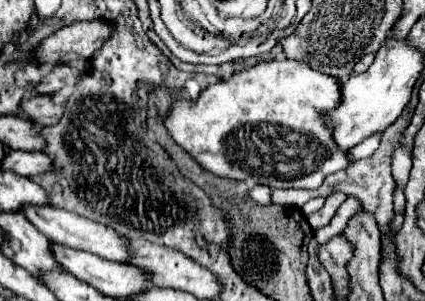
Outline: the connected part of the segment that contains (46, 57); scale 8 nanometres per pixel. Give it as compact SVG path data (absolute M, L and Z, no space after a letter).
M101 18L73 22L39 44L37 60L39 64L71 64L77 58L91 58L109 40L109 34L113 34L113 26Z

